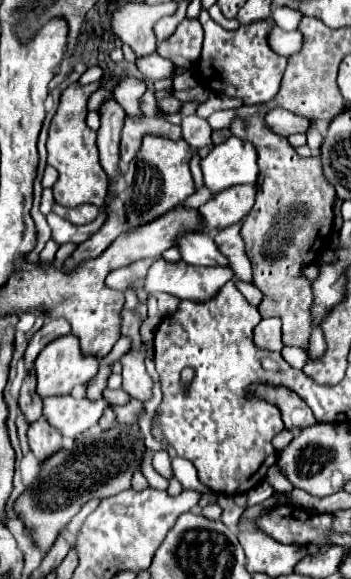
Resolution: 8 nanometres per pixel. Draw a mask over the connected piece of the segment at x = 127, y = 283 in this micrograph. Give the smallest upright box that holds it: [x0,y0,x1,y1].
[106,258,154,292]

